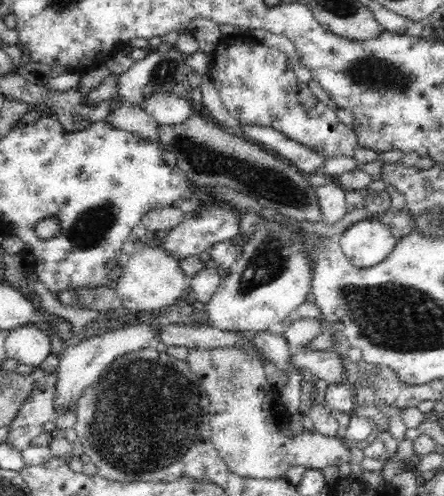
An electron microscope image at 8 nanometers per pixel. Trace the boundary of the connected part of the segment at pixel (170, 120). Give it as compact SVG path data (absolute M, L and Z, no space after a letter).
M151 92L149 96L142 97L140 106L145 113L155 118L160 126L183 123L193 114L193 104L191 104L189 96L178 97L173 92Z

